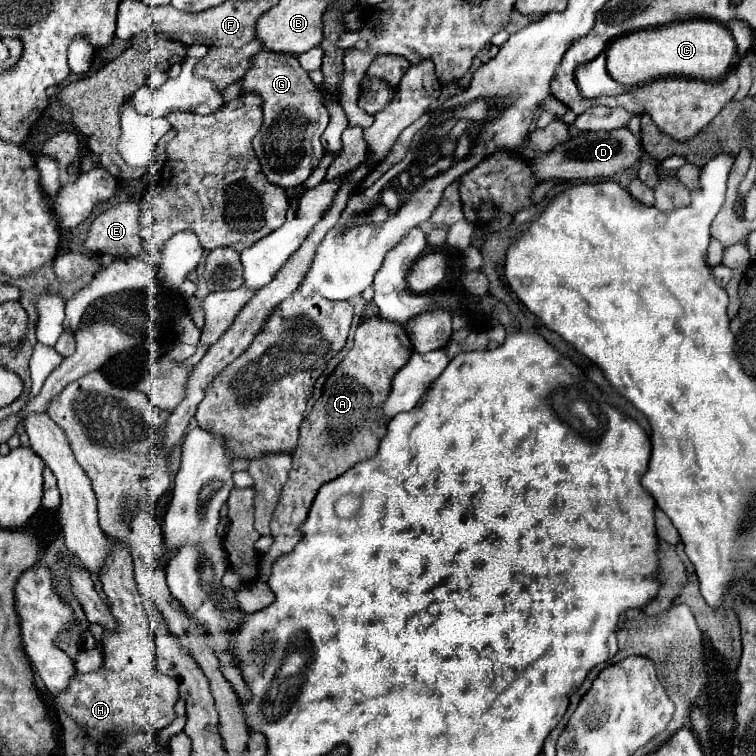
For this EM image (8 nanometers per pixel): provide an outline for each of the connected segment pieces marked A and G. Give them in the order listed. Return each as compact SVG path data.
M368 318L358 326L352 350L328 376L322 398L314 404L312 412L300 426L298 448L292 452L292 470L270 522L274 544L260 558L258 580L268 582L272 564L280 556L290 554L298 540L302 540L302 524L308 518L308 510L320 486L344 474L348 468L358 464L358 460L368 460L378 452L378 444L386 434L386 430L378 430L380 410L390 394L394 374L408 362L410 354L412 344L404 326L384 318Z
M268 50L256 54L252 68L242 78L242 84L244 92L254 92L264 98L264 124L252 140L264 176L268 182L282 188L300 186L324 156L320 136L328 126L328 110L322 92L312 84L296 56Z

